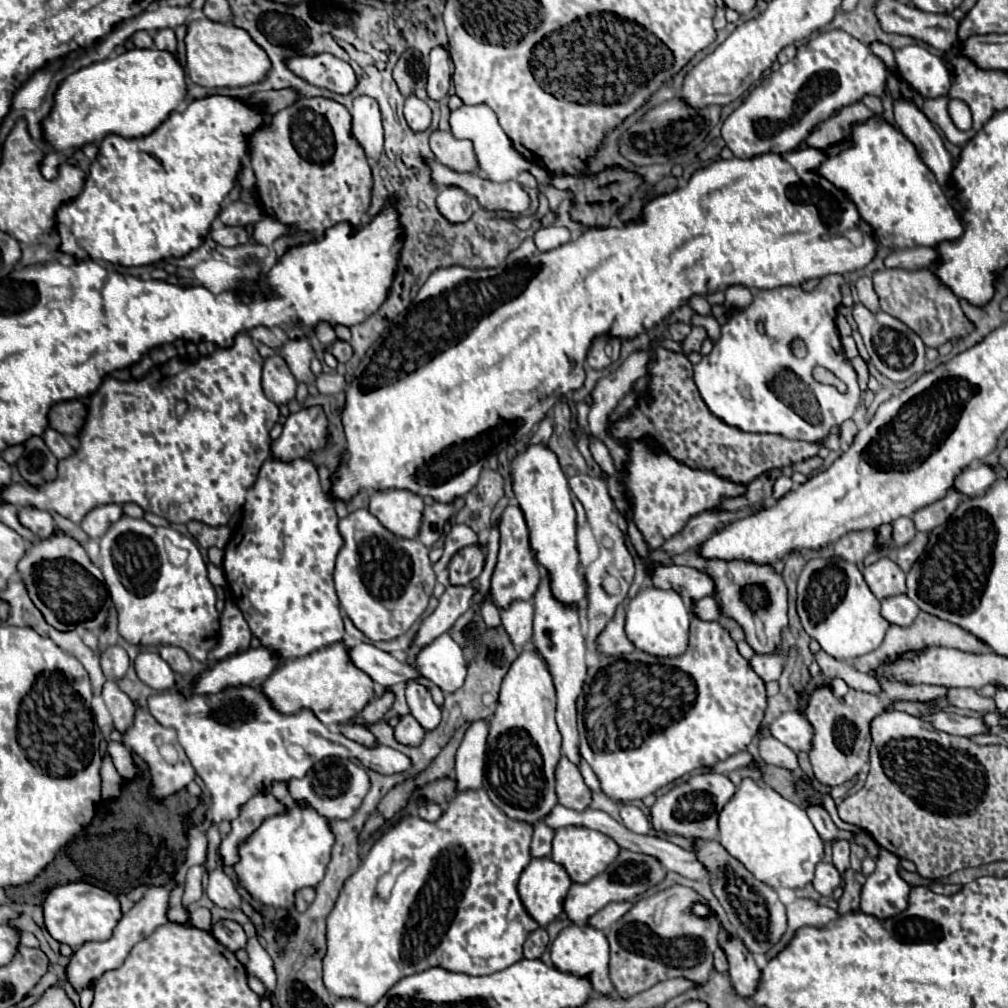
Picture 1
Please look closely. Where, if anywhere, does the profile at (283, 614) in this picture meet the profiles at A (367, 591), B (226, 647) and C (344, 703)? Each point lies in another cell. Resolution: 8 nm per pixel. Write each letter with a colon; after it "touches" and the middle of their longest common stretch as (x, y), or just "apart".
A: touches (335, 566)
B: touches (243, 615)
C: touches (314, 651)

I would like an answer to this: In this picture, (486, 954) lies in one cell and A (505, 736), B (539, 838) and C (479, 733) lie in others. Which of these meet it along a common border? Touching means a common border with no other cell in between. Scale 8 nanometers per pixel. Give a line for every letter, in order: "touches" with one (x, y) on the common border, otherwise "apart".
A: touches (503, 811)
B: touches (530, 842)
C: touches (470, 789)

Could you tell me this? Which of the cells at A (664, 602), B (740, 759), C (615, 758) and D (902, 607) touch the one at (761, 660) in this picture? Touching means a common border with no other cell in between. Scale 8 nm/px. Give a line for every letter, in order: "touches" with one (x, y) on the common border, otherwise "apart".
A: apart
B: apart
C: touches (756, 673)
D: apart

